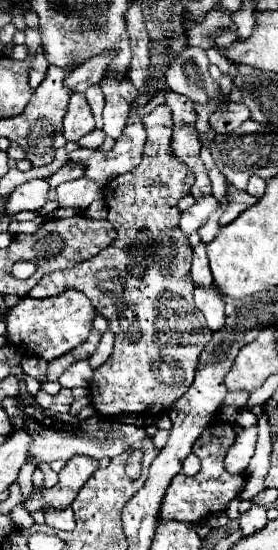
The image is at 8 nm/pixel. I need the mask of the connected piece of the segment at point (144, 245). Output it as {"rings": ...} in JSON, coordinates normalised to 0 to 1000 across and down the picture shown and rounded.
{"rings":[[[572,191],[536,213],[522,213],[522,275],[514,293],[464,315],[399,325],[378,336],[378,369],[385,369],[385,402],[421,416],[421,435],[399,449],[378,449],[342,471],[313,471],[255,489],[198,493],[155,504],[104,536],[126,544],[191,540],[241,525],[277,525],[313,536],[335,558],[392,584],[392,595],[414,605],[414,624],[428,631],[406,635],[378,664],[342,671],[342,685],[327,696],[327,733],[371,758],[421,758],[442,751],[489,751],[514,758],[558,758],[565,751],[594,751],[629,725],[651,725],[701,682],[709,653],[730,631],[759,616],[759,602],[730,580],[730,569],[694,555],[694,511],[680,507],[687,482],[687,449],[673,431],[644,420],[651,384],[637,369],[651,358],[687,351],[701,333],[701,318],[687,307],[615,282],[615,202],[601,191]]]}

